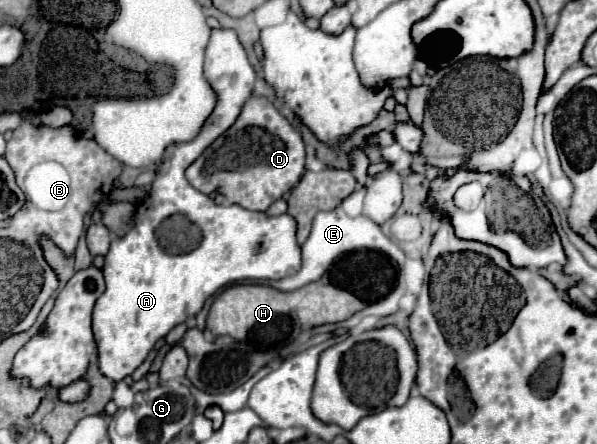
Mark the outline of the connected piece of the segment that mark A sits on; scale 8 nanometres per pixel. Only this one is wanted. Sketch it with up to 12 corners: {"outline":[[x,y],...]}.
{"outline":[[212,30],[216,106],[166,148],[104,256],[100,370],[132,374],[236,280],[302,266],[298,224],[190,186],[256,82]]}

